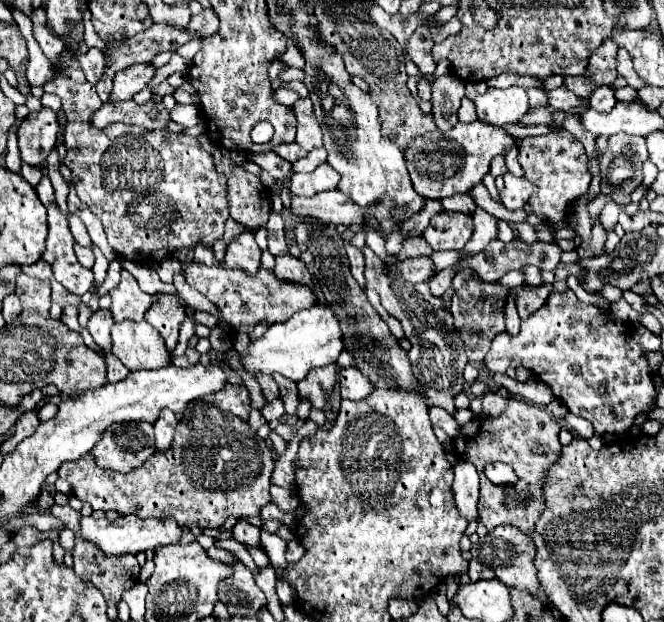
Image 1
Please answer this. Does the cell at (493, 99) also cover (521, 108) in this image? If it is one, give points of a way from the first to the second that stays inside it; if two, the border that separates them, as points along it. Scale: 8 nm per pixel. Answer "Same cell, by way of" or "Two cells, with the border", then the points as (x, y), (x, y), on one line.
Same cell, by way of (504, 107)

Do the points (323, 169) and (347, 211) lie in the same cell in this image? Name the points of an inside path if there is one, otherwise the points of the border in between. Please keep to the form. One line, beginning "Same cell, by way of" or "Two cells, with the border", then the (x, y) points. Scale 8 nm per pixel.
Two cells, with the border (291, 195), (297, 197), (312, 197), (316, 194), (325, 191), (337, 189)

